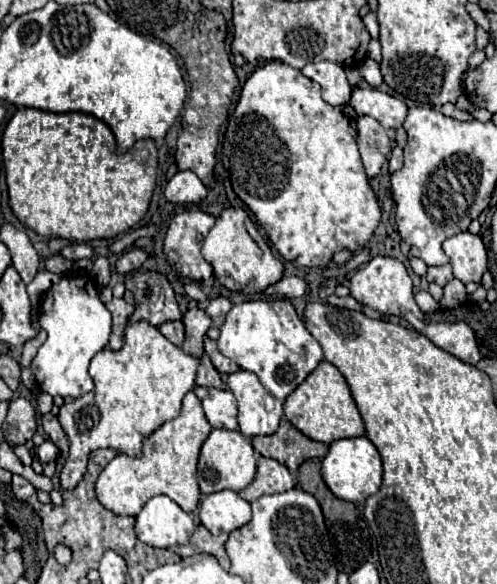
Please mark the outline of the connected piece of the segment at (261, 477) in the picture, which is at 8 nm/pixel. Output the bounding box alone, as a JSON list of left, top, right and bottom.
[239,458,296,502]

